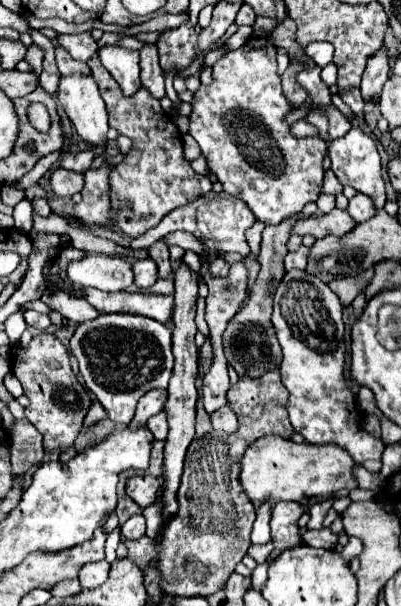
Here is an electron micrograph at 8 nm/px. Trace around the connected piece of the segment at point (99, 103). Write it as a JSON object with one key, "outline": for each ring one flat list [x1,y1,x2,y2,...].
{"outline":[[82,74,60,76,58,102,82,140,88,140,92,146,100,146,106,142,108,132,106,104,92,76]]}

